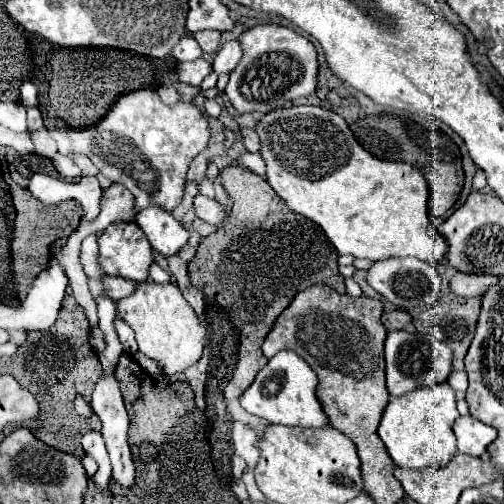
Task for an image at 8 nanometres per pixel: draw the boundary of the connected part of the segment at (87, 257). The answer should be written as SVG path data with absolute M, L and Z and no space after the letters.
M91 234L83 240L81 246L81 264L87 276L91 278L103 278L103 272L99 272L99 268L95 266L95 254L97 254L97 236Z

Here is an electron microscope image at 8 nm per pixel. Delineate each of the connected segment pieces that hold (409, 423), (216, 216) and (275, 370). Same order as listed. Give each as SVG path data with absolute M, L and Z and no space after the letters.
M443 382L391 398L377 432L397 466L413 470L427 466L445 466L457 454L453 434L453 422L457 418L459 412L455 408L455 390Z
M203 194L195 196L195 214L197 214L197 218L201 218L203 222L213 224L213 226L219 226L227 218L225 208L215 198L207 198Z
M291 350L277 352L263 370L259 370L253 384L241 396L241 406L269 424L283 424L283 426L299 426L299 428L323 428L327 426L327 416L315 396L317 376L309 368L309 364Z

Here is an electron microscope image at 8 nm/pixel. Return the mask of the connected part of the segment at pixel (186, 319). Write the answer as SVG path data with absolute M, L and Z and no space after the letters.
M145 280L137 284L139 286L135 286L131 296L117 300L117 316L133 328L139 352L157 360L167 376L185 372L187 366L201 358L207 338L205 328L199 324L193 308L187 304L181 290L173 282L157 284L153 280Z

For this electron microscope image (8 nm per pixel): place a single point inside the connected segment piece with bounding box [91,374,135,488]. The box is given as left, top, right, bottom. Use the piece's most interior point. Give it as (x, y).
(106, 400)

